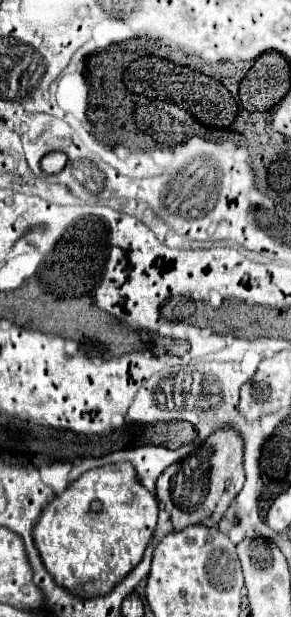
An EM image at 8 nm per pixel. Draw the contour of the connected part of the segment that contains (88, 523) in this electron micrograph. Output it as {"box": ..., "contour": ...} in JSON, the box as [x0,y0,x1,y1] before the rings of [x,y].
{"box":[34,463,158,597],"contour":[[[114,463],[86,471],[62,495],[46,505],[36,527],[34,543],[54,581],[76,597],[96,597],[110,593],[132,569],[142,561],[142,555],[154,535],[158,521],[158,501],[148,493],[130,463]]]}

